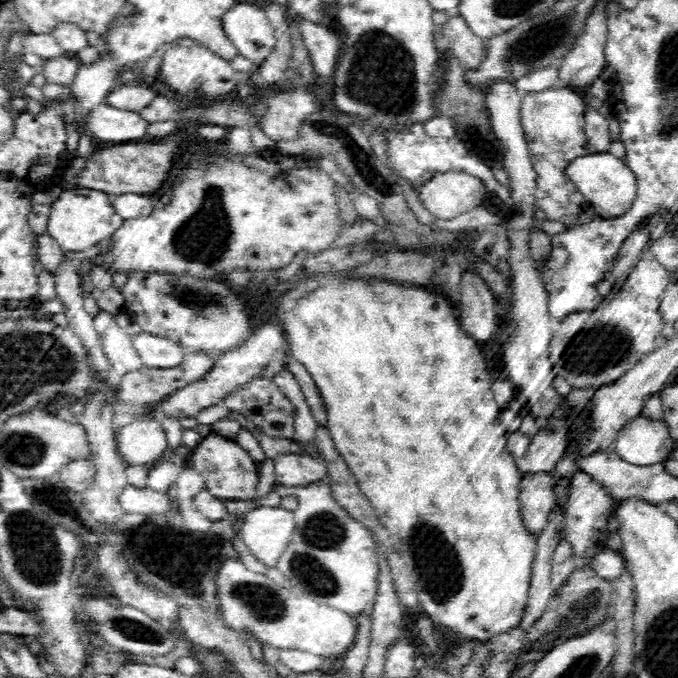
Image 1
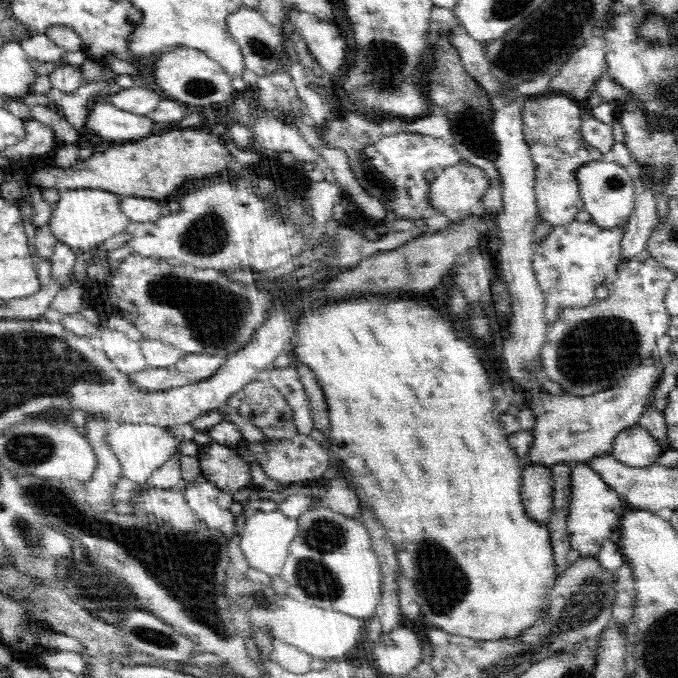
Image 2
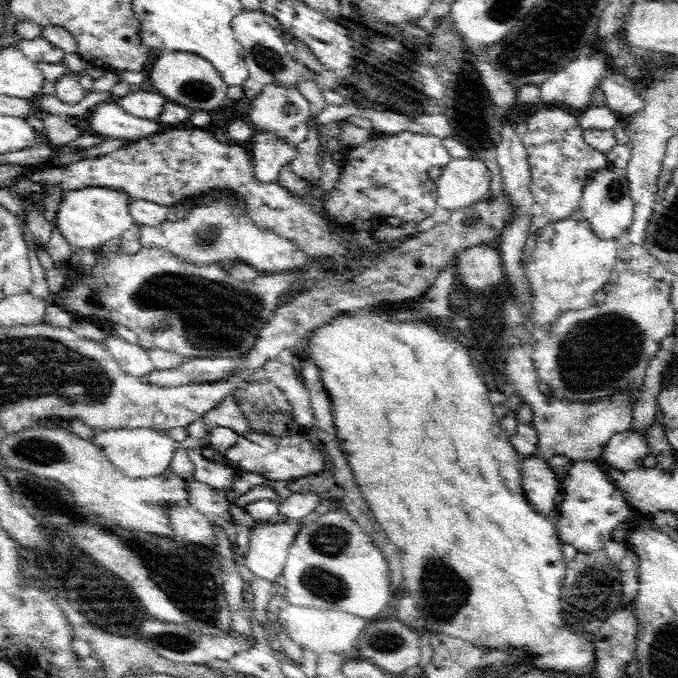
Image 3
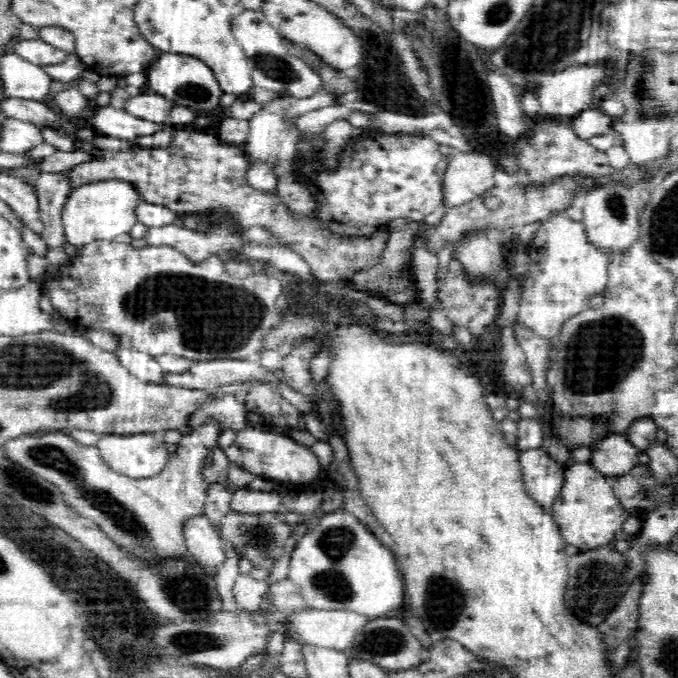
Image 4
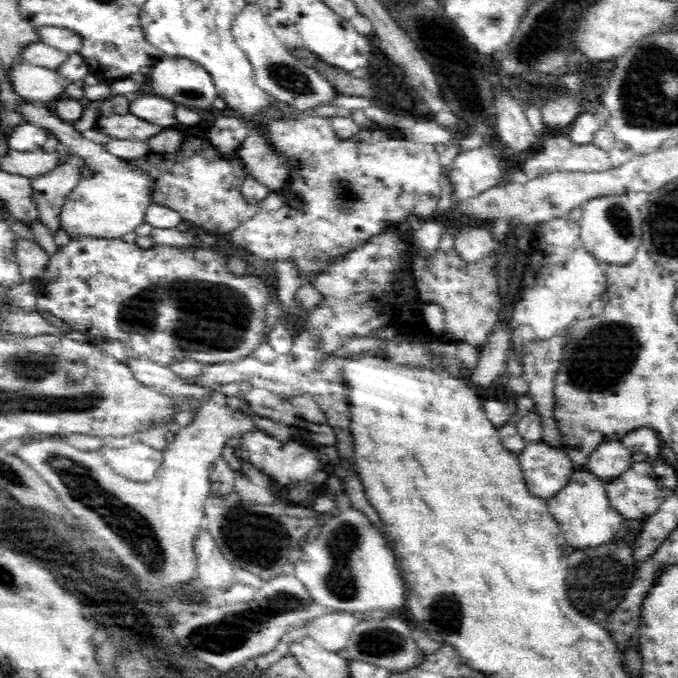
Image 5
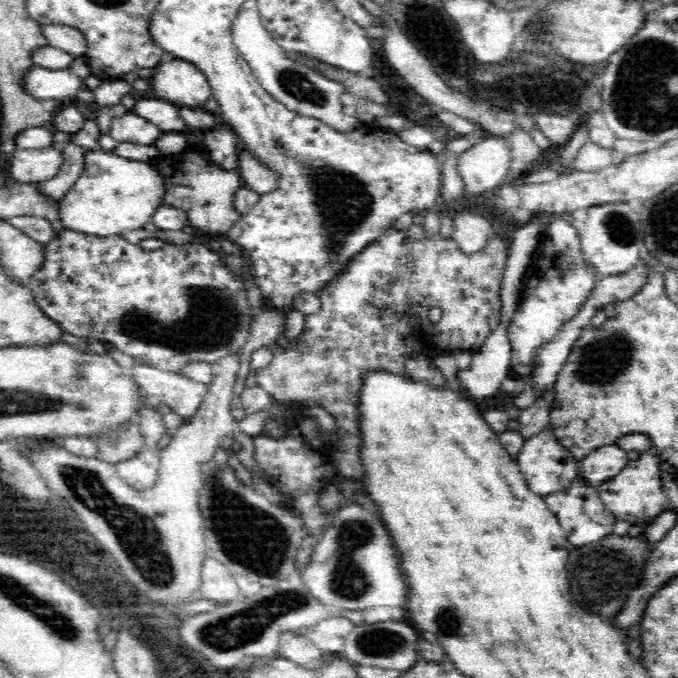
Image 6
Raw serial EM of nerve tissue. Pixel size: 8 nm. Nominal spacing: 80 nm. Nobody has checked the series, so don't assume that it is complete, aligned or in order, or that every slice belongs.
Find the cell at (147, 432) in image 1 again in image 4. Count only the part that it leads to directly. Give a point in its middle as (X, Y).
(138, 455)

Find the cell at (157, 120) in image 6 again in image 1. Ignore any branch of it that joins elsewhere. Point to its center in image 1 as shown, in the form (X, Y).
(134, 97)

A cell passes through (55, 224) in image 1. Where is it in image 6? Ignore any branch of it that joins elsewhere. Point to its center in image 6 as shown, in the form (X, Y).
(113, 196)

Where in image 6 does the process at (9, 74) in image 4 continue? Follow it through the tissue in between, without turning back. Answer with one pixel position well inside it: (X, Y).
(42, 83)

